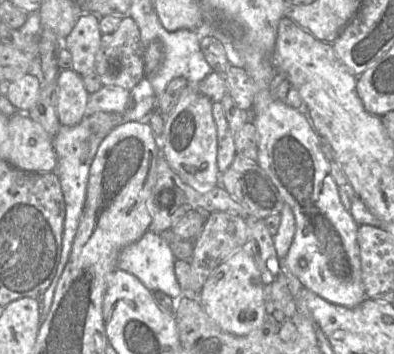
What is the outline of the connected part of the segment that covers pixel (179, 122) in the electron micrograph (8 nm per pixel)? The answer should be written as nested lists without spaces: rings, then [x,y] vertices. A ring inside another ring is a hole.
[[[189,84],[180,94],[175,107],[164,118],[164,132],[159,137],[161,156],[181,180],[198,192],[206,192],[220,184],[217,167],[217,126],[212,114],[213,102],[196,85]]]

